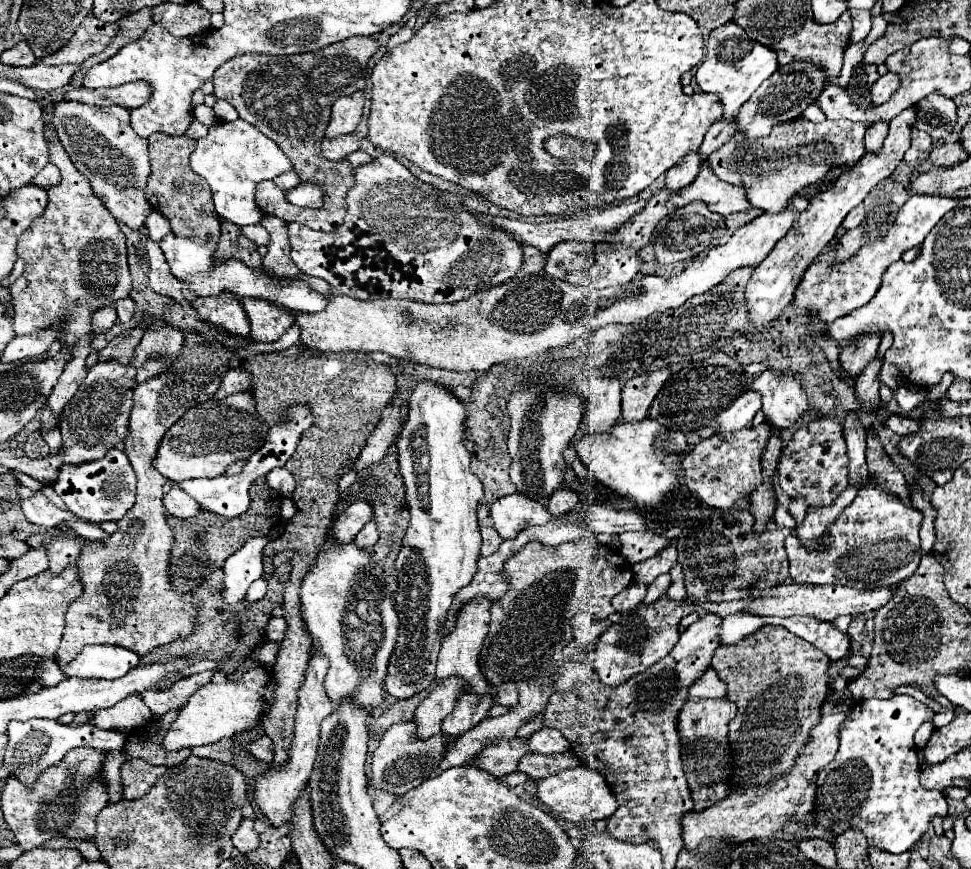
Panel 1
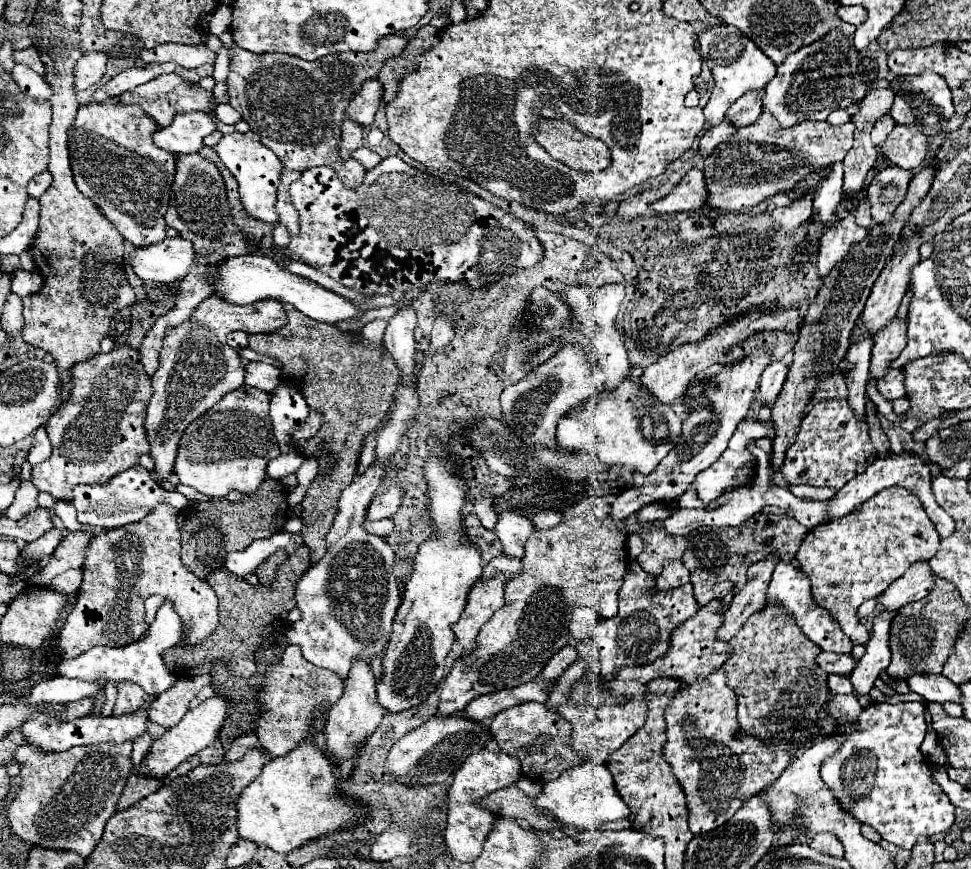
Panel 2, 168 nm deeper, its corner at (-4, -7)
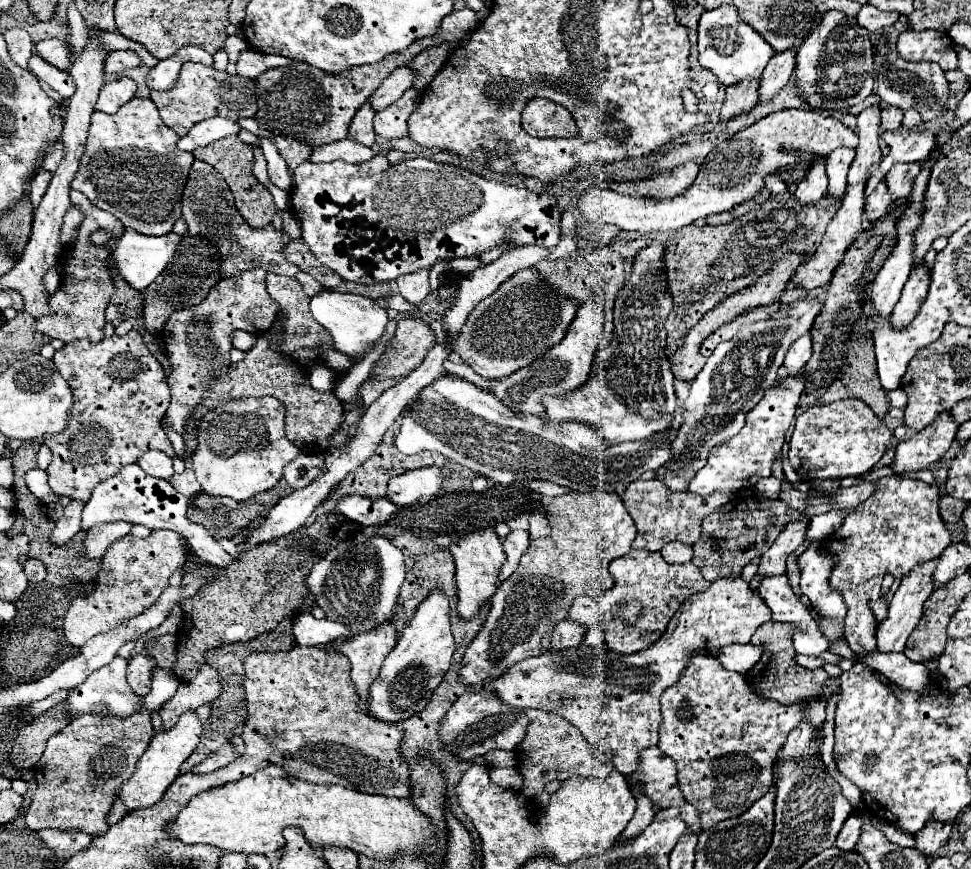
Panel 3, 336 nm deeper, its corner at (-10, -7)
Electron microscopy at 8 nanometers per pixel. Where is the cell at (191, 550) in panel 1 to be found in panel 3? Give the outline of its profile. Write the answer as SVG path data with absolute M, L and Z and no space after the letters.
M281 478L271 490L263 492L263 494L255 494L255 498L249 498L249 500L243 500L243 502L237 502L237 500L231 500L231 498L223 498L223 496L211 496L211 494L205 494L205 492L199 492L197 496L193 496L189 500L189 512L187 512L187 518L191 522L197 522L201 526L205 526L209 530L209 534L215 538L215 540L221 540L221 538L233 538L235 534L239 534L243 528L247 528L249 522L253 522L255 518L261 518L265 516L283 496L291 494L293 488L285 482L285 478Z

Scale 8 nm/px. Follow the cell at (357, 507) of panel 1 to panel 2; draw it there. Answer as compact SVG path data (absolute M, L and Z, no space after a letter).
M393 486L389 492L381 494L381 496L375 496L373 502L369 504L369 510L367 510L367 520L381 520L381 518L391 518L397 510L399 510L399 504L401 504L401 488Z

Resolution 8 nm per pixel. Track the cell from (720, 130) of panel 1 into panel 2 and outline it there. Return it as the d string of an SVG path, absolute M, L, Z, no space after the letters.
M751 92L741 96L729 110L727 110L727 120L733 122L735 128L749 126L753 124L761 114L761 92Z

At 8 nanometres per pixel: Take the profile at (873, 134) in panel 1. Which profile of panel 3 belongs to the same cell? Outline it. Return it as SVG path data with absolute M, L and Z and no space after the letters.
M885 106L881 110L881 128L883 130L899 130L901 128L901 120L903 120L903 112L895 106Z

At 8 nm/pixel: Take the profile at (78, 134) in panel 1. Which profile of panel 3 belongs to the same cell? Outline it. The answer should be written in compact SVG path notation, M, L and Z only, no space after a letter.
M133 98L115 114L93 112L85 152L71 182L93 206L111 212L123 226L141 234L163 236L181 216L181 196L193 154L177 148L177 132L159 116L153 100Z

